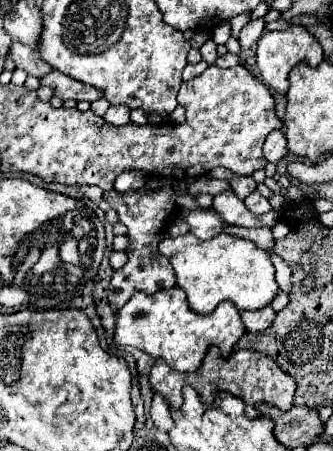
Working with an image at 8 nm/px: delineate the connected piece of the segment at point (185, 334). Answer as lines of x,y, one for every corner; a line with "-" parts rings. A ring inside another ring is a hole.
174,287
154,295
136,291
116,315
114,343
120,347
136,347
154,359
164,359
176,371
196,371
212,345
222,351
222,357
228,357
244,331
240,313
230,301
220,303
210,315
200,315
192,313
188,307
186,293
180,287

